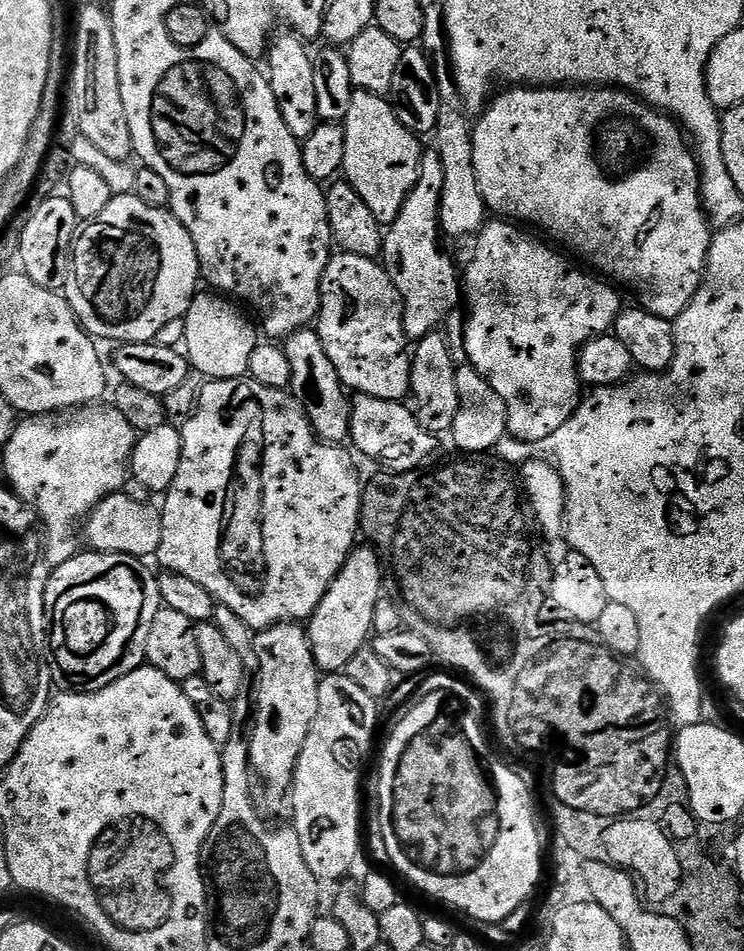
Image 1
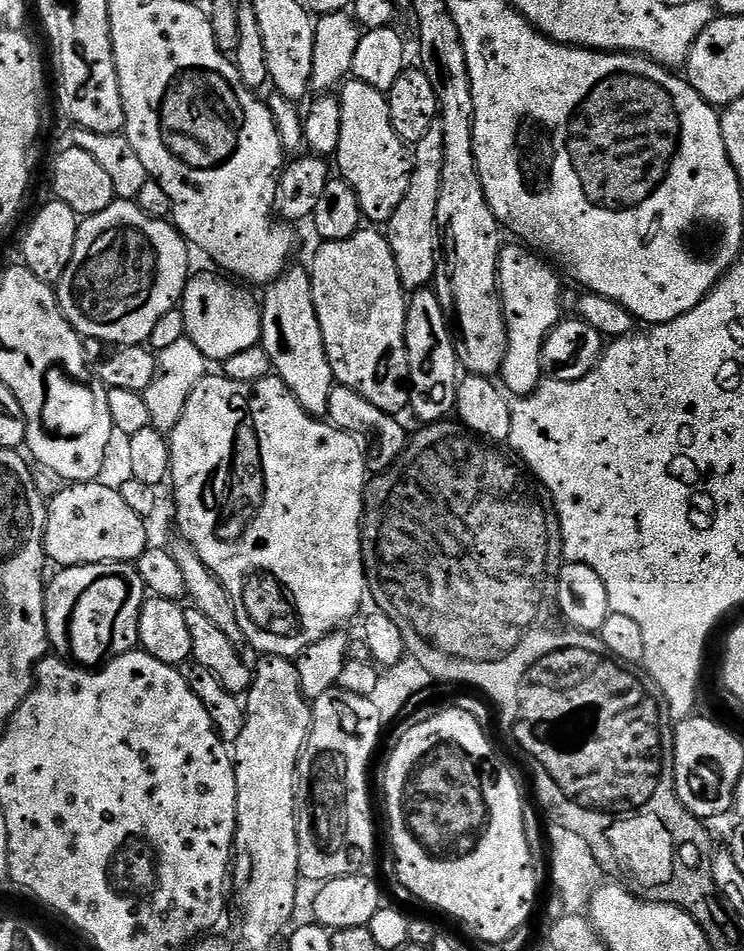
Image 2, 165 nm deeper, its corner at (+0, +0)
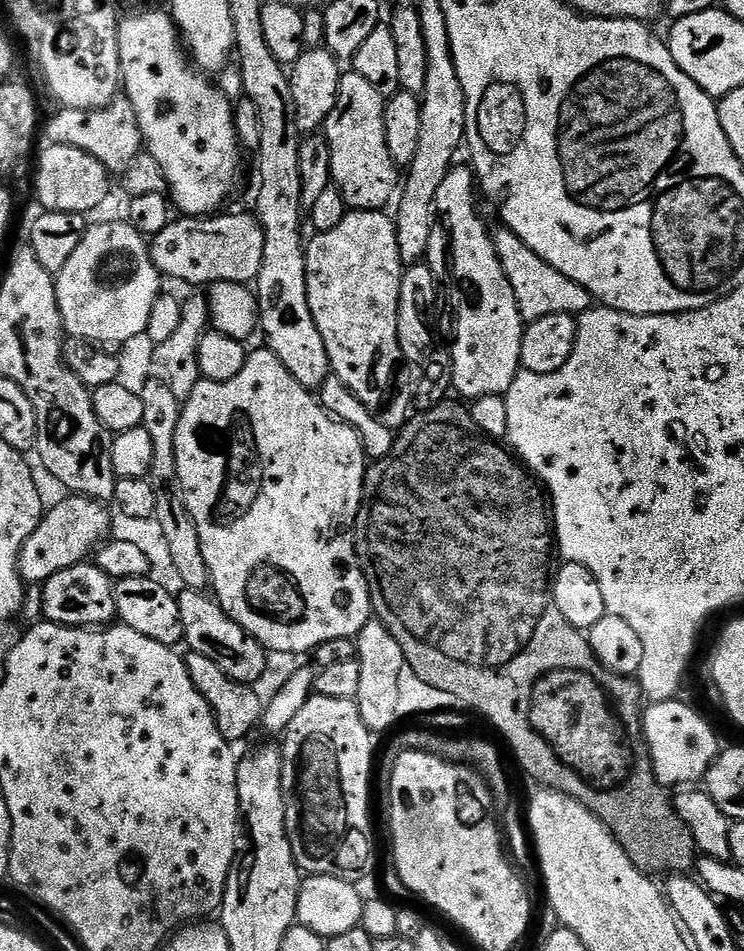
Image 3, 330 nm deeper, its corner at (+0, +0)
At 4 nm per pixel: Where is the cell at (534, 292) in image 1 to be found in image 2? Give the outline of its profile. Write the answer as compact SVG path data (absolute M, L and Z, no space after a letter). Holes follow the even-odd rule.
M505 243L501 247L496 271L496 283L500 285L500 301L504 307L504 321L508 331L508 349L498 376L499 379L504 379L503 387L513 397L518 397L530 395L537 384L541 383L542 346L550 330L560 323L562 313L560 313L560 280L556 277L557 269L547 259L541 258L535 251L525 247L523 243L512 243L516 244Z

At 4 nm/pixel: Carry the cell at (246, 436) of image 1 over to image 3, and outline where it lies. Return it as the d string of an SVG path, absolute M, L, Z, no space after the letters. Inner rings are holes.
M261 346L257 352L249 351L248 360L242 366L242 370L226 382L201 378L194 386L190 398L183 401L174 438L176 479L179 495L198 530L202 554L208 567L211 591L224 613L234 618L234 622L238 622L238 626L242 626L242 630L250 633L269 653L312 654L318 646L322 646L322 642L359 637L368 621L373 619L374 601L368 589L368 579L364 576L364 569L360 567L360 559L356 553L356 519L360 513L360 503L364 500L366 487L364 444L365 441L354 428L325 411L319 399L292 377L290 370L286 370L283 362L267 346Z

